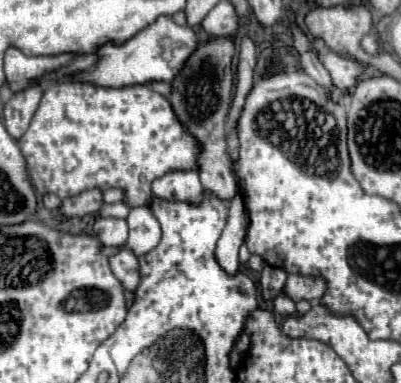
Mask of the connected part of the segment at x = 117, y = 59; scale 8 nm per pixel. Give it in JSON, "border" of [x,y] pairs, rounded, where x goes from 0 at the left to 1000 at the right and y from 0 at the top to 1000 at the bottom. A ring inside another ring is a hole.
{"border":[[[401,42],[377,68],[367,68],[342,94],[332,94],[322,110],[312,110],[307,120],[287,120],[287,115],[252,120],[242,178],[232,188],[197,193],[187,209],[232,214],[242,225],[282,225],[282,230],[367,219],[377,209],[421,214],[421,204],[431,204],[441,183],[451,183],[451,172],[461,167],[461,151],[471,151],[471,141],[486,125],[491,125],[491,99],[471,68],[446,68],[421,42]]]}

